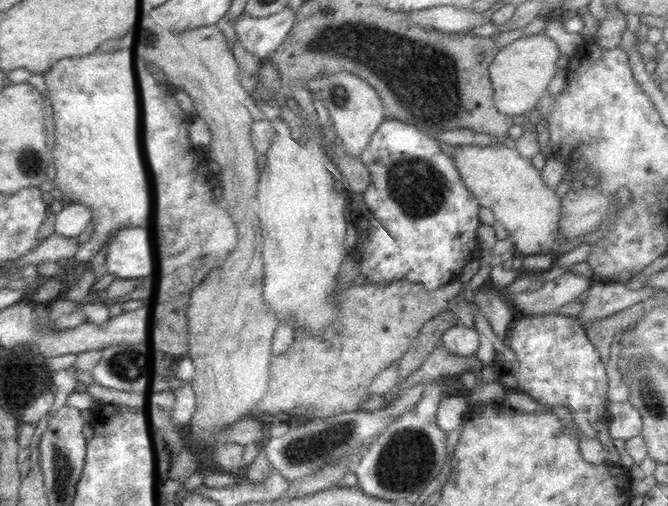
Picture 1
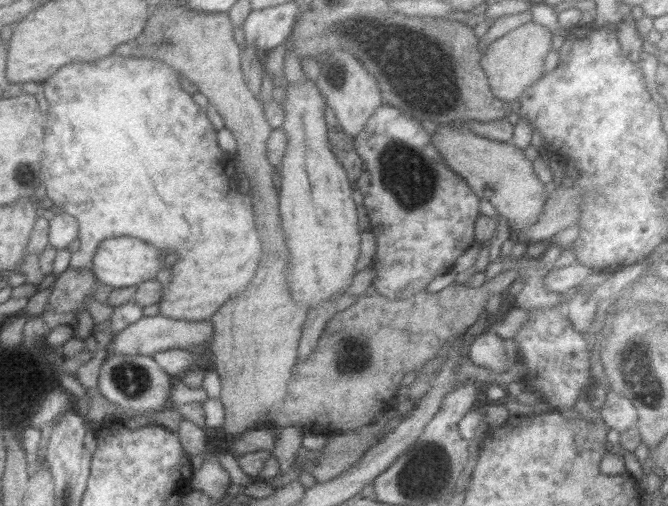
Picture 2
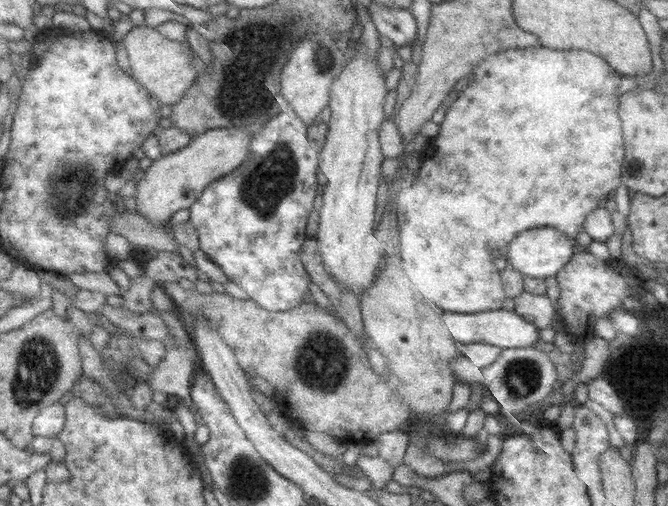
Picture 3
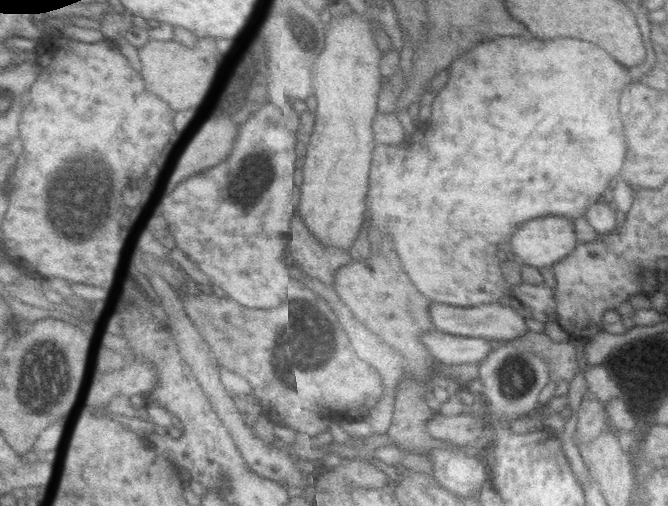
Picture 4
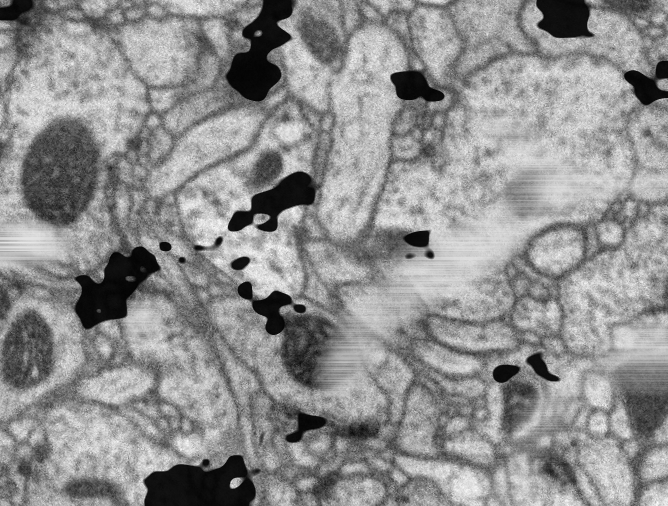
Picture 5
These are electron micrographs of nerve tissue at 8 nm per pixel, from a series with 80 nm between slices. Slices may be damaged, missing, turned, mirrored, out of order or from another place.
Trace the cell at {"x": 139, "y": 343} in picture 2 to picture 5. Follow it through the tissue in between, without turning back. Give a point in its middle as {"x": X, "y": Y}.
{"x": 497, "y": 336}

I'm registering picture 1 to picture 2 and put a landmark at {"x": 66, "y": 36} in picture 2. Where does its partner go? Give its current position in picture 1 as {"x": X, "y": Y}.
{"x": 60, "y": 26}

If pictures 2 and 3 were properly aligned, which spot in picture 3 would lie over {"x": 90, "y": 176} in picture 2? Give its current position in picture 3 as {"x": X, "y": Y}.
{"x": 570, "y": 169}

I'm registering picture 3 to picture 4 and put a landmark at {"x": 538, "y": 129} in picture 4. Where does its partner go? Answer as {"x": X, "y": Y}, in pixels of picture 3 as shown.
{"x": 542, "y": 138}

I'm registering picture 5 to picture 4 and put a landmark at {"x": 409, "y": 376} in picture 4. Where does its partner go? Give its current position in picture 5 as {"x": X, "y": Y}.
{"x": 417, "y": 391}

